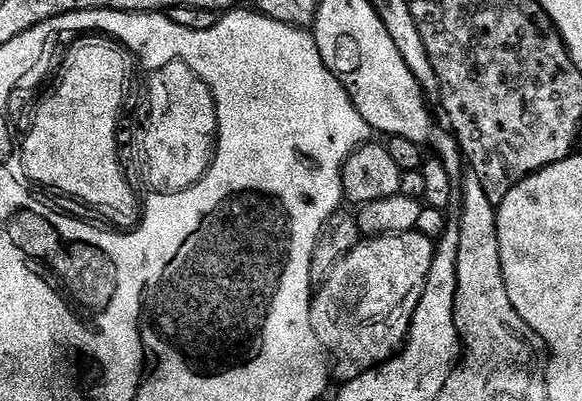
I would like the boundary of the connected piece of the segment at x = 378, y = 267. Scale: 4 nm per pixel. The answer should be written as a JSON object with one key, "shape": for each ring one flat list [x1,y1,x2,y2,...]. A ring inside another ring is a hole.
{"shape":[[418,231,360,240,314,290,311,322,329,354,334,380,346,383,357,379,357,375,384,365,406,345,425,279,433,267,435,246,436,242]]}

